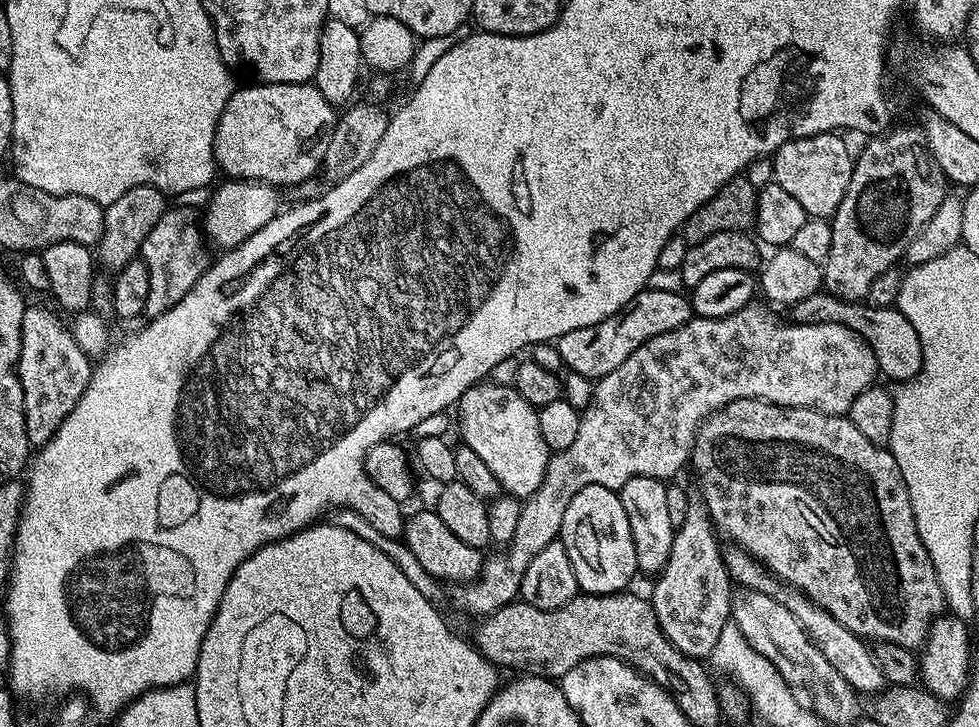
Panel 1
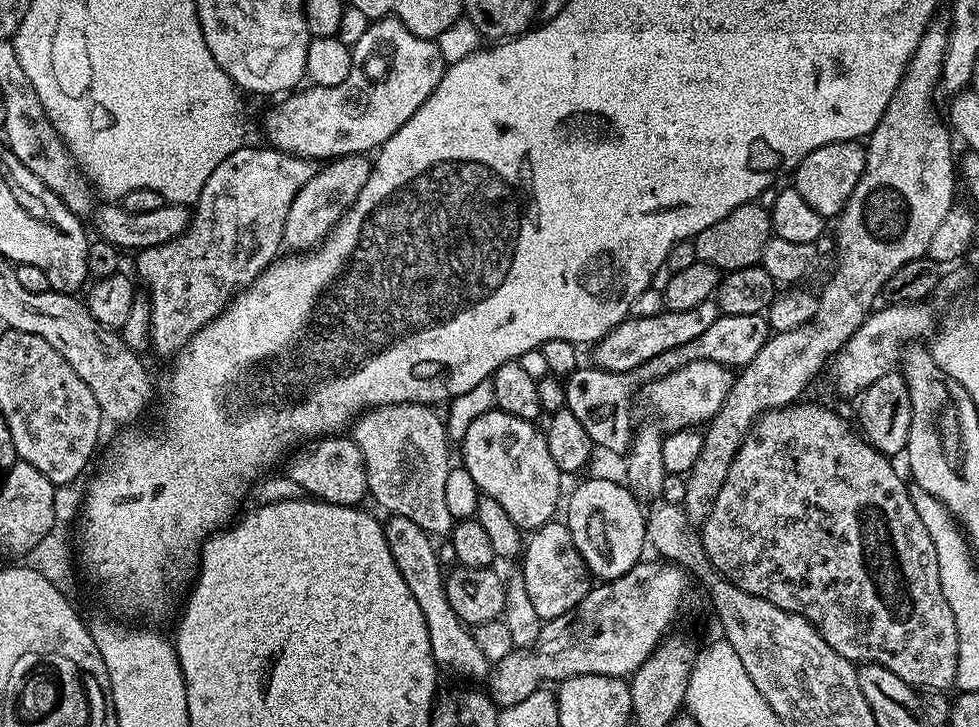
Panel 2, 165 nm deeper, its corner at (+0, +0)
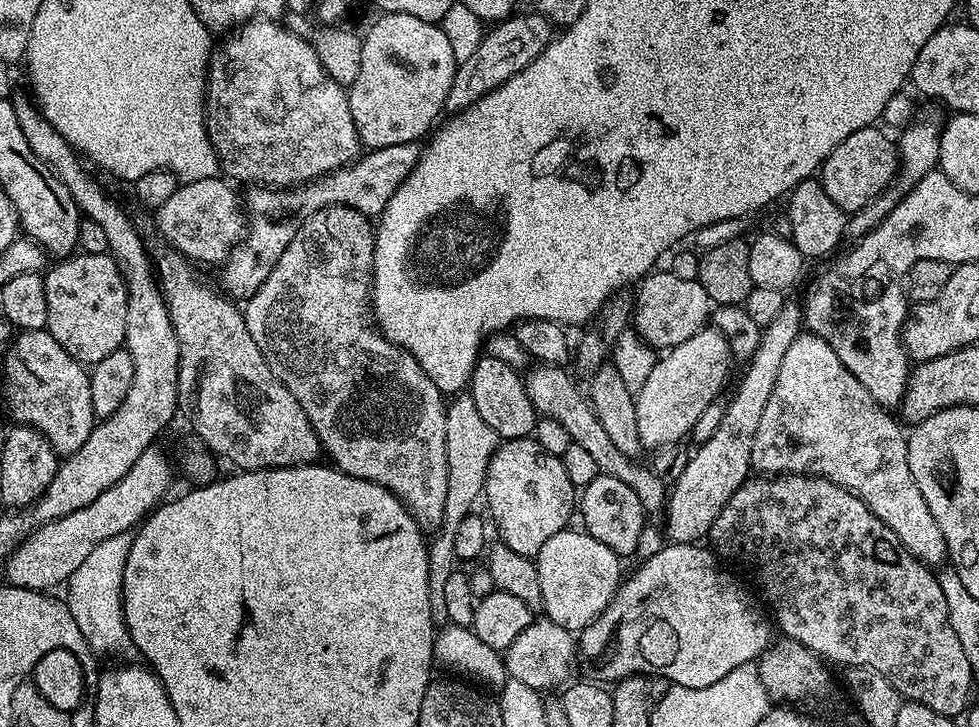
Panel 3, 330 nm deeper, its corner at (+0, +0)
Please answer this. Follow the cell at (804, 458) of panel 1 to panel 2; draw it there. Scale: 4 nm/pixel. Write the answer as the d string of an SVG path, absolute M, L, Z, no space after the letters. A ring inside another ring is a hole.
M797 402L787 408L764 412L746 434L734 462L730 462L730 474L726 474L726 482L722 482L722 490L718 490L714 510L710 510L699 529L705 554L717 572L746 594L757 595L774 606L780 606L782 610L808 619L818 634L844 658L857 665L882 666L898 674L902 682L917 690L944 692L948 687L951 689L955 685L958 670L958 626L954 626L950 602L946 602L946 594L942 594L942 582L938 582L938 553L934 550L934 542L930 542L930 534L926 534L926 526L922 526L922 518L918 518L918 510L914 510L908 496L909 485L904 484L903 478L896 473L892 465L895 463L889 457L882 455L859 435L856 437L851 426L836 413L816 404L804 403Z

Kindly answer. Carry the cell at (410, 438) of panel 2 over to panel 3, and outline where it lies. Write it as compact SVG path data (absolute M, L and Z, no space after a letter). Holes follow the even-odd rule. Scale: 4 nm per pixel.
M335 204L329 208L323 208L308 217L301 224L290 246L282 250L282 258L270 270L270 278L262 282L262 286L249 296L246 307L243 309L246 318L246 326L250 330L250 338L258 342L258 350L266 358L270 370L298 398L298 406L310 418L313 430L318 434L321 449L332 455L331 463L340 471L350 474L354 478L362 478L390 490L404 503L408 512L424 530L439 529L443 522L443 507L446 506L447 494L447 452L446 452L446 400L430 382L426 370L418 366L415 356L411 356L405 348L390 342L384 335L374 327L373 317L370 315L370 297L372 295L372 259L374 258L374 246L376 238L374 235L374 224L367 216L363 216L357 208L348 208L344 204Z

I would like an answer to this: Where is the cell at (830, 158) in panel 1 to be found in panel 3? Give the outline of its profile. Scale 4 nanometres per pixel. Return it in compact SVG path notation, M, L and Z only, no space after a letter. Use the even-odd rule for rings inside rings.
M880 126L854 130L850 138L838 142L838 146L830 150L824 163L820 165L818 179L822 190L826 190L826 195L845 214L857 212L862 206L866 206L895 180L898 171L898 148L893 137L891 140L887 134L889 135Z

